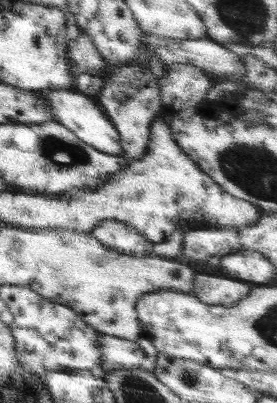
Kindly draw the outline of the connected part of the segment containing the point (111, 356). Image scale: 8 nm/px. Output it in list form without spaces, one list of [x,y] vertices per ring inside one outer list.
[[[98,336],[97,347],[101,351],[101,369],[104,374],[133,367],[151,371],[151,361],[136,341],[115,336]]]

